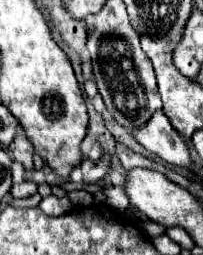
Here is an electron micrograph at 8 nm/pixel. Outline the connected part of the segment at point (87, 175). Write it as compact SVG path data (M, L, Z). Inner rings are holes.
M102 157L98 163L84 159L80 163L80 169L82 169L82 181L88 185L94 185L96 181L100 181L110 171L110 163L108 163L108 157Z

